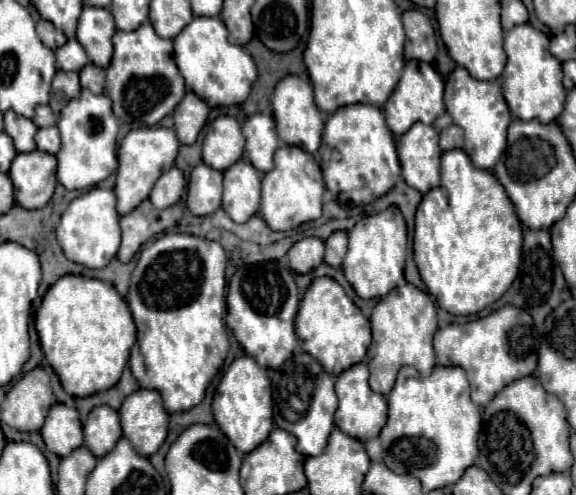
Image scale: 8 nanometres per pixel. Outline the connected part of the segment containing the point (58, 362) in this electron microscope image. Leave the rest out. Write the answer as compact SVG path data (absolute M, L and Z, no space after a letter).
M61 276L43 296L35 315L41 350L71 396L91 396L115 386L135 344L135 322L127 302L109 282Z

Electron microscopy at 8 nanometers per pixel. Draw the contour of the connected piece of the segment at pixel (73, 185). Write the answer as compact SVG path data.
M83 90L79 98L73 98L61 110L57 128L61 132L61 150L57 152L57 180L67 190L83 190L95 186L117 170L119 120L111 112L109 98L105 98L105 94Z

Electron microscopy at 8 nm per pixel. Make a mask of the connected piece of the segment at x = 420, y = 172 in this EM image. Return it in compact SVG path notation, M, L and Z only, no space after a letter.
M417 122L397 140L397 154L405 182L427 194L439 186L439 132L433 126Z

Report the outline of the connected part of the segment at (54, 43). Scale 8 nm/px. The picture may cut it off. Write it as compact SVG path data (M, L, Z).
M39 20L39 22L37 22L37 34L39 34L41 42L43 42L45 46L49 46L51 50L57 50L59 46L63 46L63 44L67 42L65 34L61 34L61 30L57 30L57 28L55 28L51 22L47 22L47 20Z

